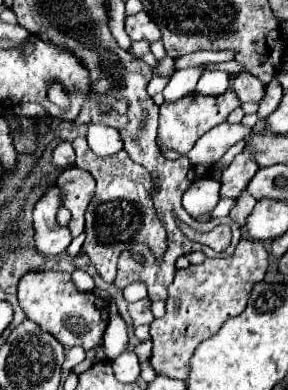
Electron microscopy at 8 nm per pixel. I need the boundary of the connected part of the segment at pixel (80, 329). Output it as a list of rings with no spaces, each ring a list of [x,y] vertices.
[[[39,271],[27,273],[19,281],[19,305],[27,319],[35,321],[43,331],[51,333],[65,349],[75,345],[91,351],[103,343],[103,333],[109,325],[109,301],[95,293],[81,293],[71,281],[71,273],[61,271]]]

